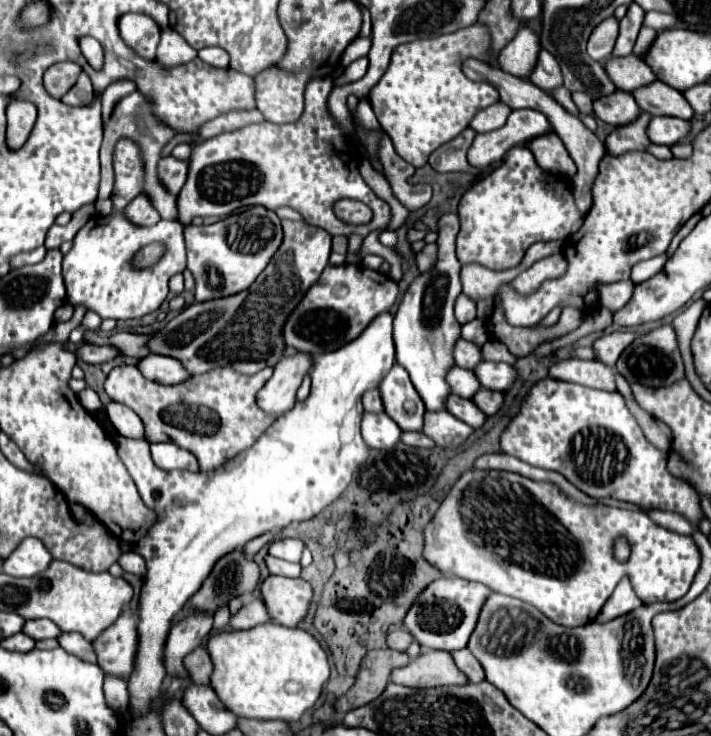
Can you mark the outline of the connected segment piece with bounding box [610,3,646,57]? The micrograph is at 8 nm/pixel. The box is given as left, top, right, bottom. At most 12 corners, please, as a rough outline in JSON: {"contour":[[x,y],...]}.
{"contour":[[636,3],[620,21],[620,33],[610,57],[632,53],[644,13]]}

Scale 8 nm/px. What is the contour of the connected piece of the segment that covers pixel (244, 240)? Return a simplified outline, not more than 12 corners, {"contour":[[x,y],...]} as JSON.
{"contour":[[250,207],[186,225],[196,303],[246,291],[282,245]]}

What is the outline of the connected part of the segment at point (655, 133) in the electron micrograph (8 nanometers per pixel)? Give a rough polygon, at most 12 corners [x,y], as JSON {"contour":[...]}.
{"contour":[[652,117],[648,137],[656,145],[676,145],[692,131],[678,117]]}

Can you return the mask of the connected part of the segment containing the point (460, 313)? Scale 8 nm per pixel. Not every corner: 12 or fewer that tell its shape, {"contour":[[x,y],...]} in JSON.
{"contour":[[458,295],[454,311],[462,325],[476,319],[476,303]]}

